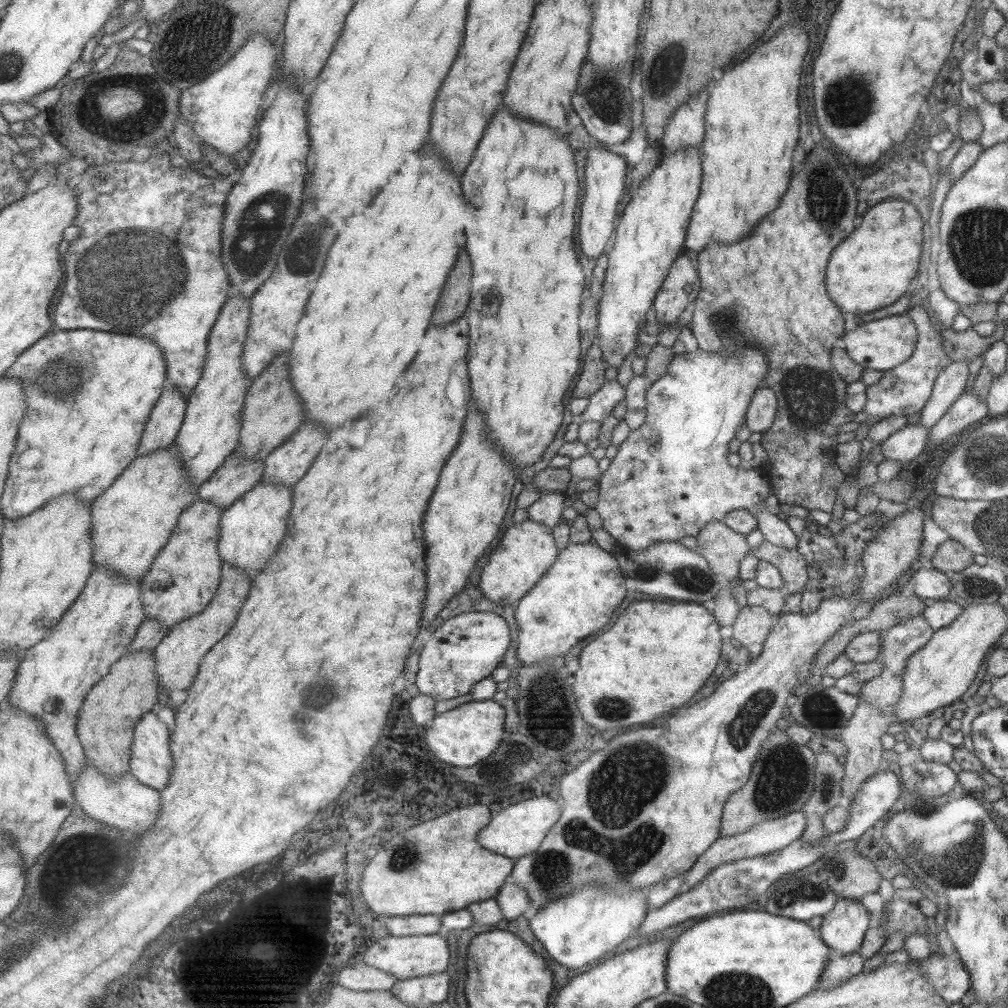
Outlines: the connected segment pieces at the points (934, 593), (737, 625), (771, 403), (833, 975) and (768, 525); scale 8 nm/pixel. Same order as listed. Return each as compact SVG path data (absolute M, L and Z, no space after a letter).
M921 568L911 578L915 581L912 592L926 601L945 598L952 590L948 574L933 568Z
M745 605L739 609L738 615L731 625L731 636L741 646L764 642L772 630L774 616L762 606Z
M760 386L753 391L744 418L751 433L763 433L773 426L776 404L774 392L770 388Z
M829 950L825 970L821 972L821 978L817 982L816 990L829 991L837 989L839 985L847 982L851 977L862 972L863 959L858 951L849 955L837 955L837 952Z
M759 504L761 506L761 514L758 515L757 528L759 528L762 538L768 543L788 548L796 548L796 538L793 531L788 527L786 522L775 511L770 511L765 507L765 504Z

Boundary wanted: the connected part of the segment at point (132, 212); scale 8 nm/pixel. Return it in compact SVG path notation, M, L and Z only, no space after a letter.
M151 152L149 158L143 158L140 162L125 162L124 171L113 171L112 177L117 181L115 189L109 194L98 194L91 180L94 170L88 168L76 180L71 181L78 192L80 213L73 225L82 229L79 238L69 242L69 249L64 254L64 262L67 262L67 280L63 288L61 302L57 306L55 314L55 326L61 330L77 330L77 328L89 328L93 330L115 330L123 334L143 335L155 339L164 350L168 364L168 378L171 387L179 387L179 390L186 394L186 397L193 394L193 390L202 380L203 371L206 368L206 361L210 356L210 338L215 323L222 313L226 301L233 292L234 282L228 273L223 256L223 219L226 217L226 204L230 198L231 191L234 189L234 183L237 175L218 175L218 177L209 178L203 175L198 169L191 170L186 166L172 166L170 156L161 156L159 152Z

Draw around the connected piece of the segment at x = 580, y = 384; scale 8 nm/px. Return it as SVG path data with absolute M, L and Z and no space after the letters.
M591 345L588 355L584 359L584 367L580 374L580 379L574 386L574 396L579 398L590 398L598 392L605 383L603 371L607 364L602 359L602 351L598 345Z

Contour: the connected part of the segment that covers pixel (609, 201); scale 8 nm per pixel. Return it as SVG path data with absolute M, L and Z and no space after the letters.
M592 141L586 159L585 198L581 205L581 224L579 224L579 242L581 252L589 258L597 258L607 248L607 240L613 232L613 220L617 214L617 202L623 190L625 180L625 161L616 153L608 151L605 145Z

